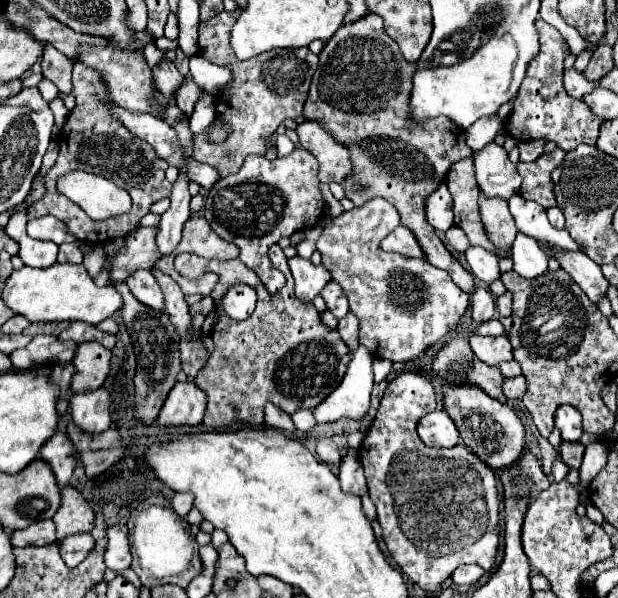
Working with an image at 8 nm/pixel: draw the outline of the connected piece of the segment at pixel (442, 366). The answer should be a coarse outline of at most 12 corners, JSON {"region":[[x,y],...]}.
{"region":[[468,336],[448,338],[434,358],[442,382],[476,384],[506,402],[504,376],[476,360]]}

